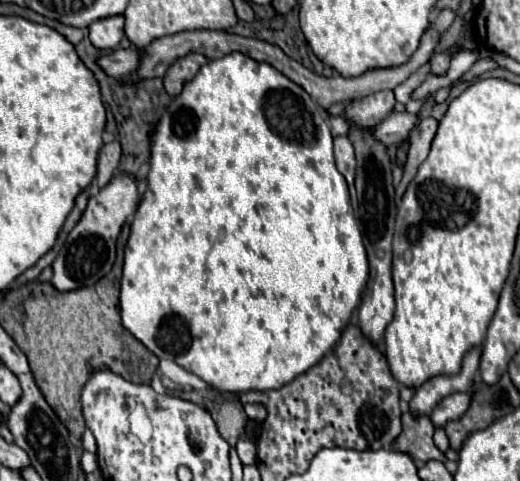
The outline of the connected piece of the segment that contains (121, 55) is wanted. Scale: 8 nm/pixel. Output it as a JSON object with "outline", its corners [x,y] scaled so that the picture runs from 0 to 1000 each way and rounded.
{"outline":[[[246,100],[246,104],[219,104],[215,112],[192,116],[185,129],[188,137],[215,162],[238,162],[250,150],[258,150],[269,133],[269,104],[265,100]]]}

